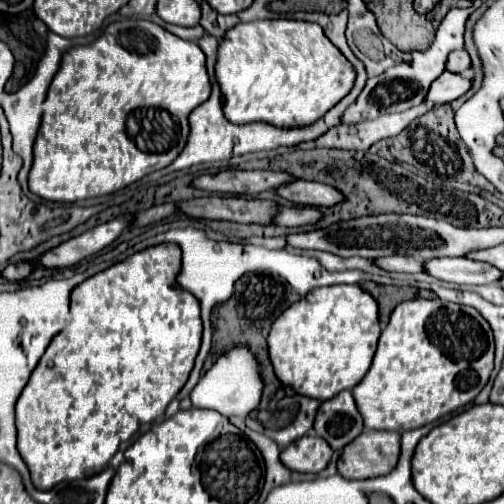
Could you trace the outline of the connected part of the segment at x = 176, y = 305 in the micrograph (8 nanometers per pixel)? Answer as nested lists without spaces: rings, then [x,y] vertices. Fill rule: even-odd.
[[[158,244],[158,246],[150,246],[142,252],[132,254],[130,258],[126,258],[124,262],[118,262],[114,266],[110,266],[104,272],[98,272],[96,276],[84,280],[80,286],[76,286],[76,290],[72,290],[72,298],[70,298],[70,326],[64,328],[48,346],[48,350],[44,352],[44,356],[40,358],[36,370],[32,372],[26,388],[22,390],[18,402],[16,402],[16,426],[18,426],[18,450],[20,456],[24,458],[24,462],[28,464],[28,470],[32,474],[32,482],[36,484],[38,490],[50,490],[56,484],[64,482],[64,480],[78,480],[82,476],[92,476],[98,474],[100,470],[104,470],[110,462],[110,458],[116,454],[120,442],[130,440],[138,428],[142,424],[148,424],[156,418],[160,418],[166,410],[166,406],[170,404],[170,400],[182,390],[182,386],[186,384],[196,354],[200,350],[200,340],[202,340],[202,320],[200,320],[200,302],[196,300],[196,296],[188,294],[186,290],[182,290],[176,282],[176,276],[182,268],[182,250],[178,244]]]

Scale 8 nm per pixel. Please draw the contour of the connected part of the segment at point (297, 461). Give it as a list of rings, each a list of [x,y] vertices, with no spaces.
[[[304,436],[282,450],[280,460],[294,472],[322,472],[332,458],[332,448],[320,436]]]

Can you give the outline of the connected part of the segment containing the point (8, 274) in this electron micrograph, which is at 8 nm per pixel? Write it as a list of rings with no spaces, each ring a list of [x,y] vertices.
[[[16,262],[16,264],[8,264],[8,266],[6,266],[6,270],[4,270],[4,278],[20,282],[20,280],[28,278],[28,276],[32,274],[32,270],[34,270],[34,266],[32,266],[30,262]]]

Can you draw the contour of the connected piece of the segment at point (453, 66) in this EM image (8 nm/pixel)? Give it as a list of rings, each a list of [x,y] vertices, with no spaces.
[[[462,48],[462,50],[454,50],[450,56],[448,56],[448,66],[446,70],[450,72],[464,72],[470,68],[470,56],[468,52]]]

